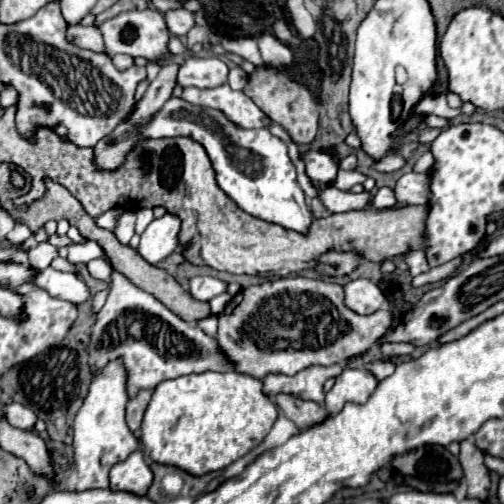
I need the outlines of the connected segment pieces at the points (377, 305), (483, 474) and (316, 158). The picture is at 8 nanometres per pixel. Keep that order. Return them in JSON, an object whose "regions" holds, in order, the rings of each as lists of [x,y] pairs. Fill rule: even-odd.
{"regions":[[[[354,279],[344,285],[344,303],[360,315],[370,315],[386,305],[386,297],[370,279]]],[[[470,441],[460,443],[460,465],[464,471],[464,479],[468,483],[468,497],[476,497],[478,501],[486,501],[490,489],[490,475],[482,459],[482,451]]],[[[308,151],[302,157],[306,165],[306,173],[312,181],[318,181],[322,185],[332,185],[336,181],[338,173],[338,159],[332,153],[322,153],[322,151]]]]}

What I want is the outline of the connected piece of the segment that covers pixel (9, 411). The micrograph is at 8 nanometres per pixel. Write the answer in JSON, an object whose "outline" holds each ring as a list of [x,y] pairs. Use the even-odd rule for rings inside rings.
{"outline":[[[12,403],[12,405],[6,407],[6,419],[16,429],[32,429],[34,423],[38,421],[34,411],[24,407],[24,405],[20,405],[20,403]]]}

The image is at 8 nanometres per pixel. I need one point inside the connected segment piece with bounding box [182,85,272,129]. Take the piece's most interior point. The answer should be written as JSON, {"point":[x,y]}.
{"point":[240,109]}

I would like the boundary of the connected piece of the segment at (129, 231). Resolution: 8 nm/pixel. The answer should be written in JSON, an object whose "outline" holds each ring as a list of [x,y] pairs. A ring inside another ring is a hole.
{"outline":[[[128,211],[128,213],[124,213],[124,215],[120,217],[114,233],[116,233],[116,237],[118,237],[122,243],[128,243],[130,237],[134,235],[134,221],[136,221],[136,215],[134,215],[132,211]]]}

